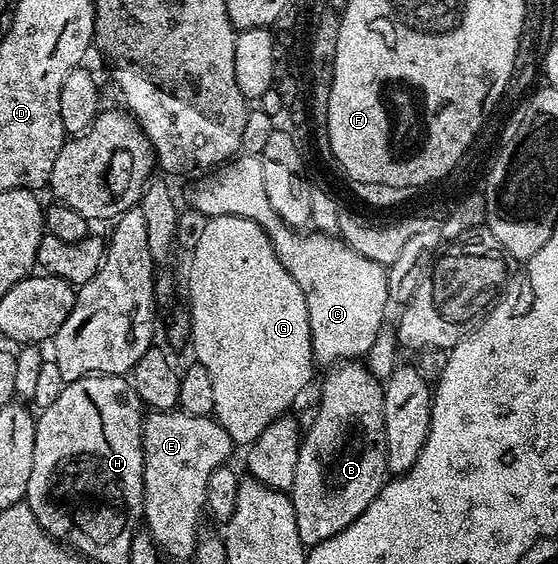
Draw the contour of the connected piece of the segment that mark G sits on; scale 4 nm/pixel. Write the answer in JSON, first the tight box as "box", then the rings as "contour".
{"box":[188,216,315,446],"contour":[[[238,216],[208,217],[203,226],[203,234],[200,236],[199,242],[195,242],[190,256],[193,257],[189,260],[188,343],[193,344],[193,352],[197,355],[194,356],[196,363],[201,364],[203,370],[207,370],[207,374],[211,378],[211,386],[215,393],[213,416],[217,423],[233,439],[234,445],[241,446],[241,444],[245,444],[244,446],[251,446],[257,441],[259,434],[263,434],[263,430],[267,430],[267,426],[276,416],[286,415],[292,409],[289,407],[296,402],[297,395],[308,386],[309,379],[313,376],[315,361],[313,358],[313,343],[311,342],[311,322],[307,314],[307,298],[303,298],[303,290],[299,286],[299,282],[295,282],[295,278],[291,278],[291,274],[287,274],[283,262],[279,262],[279,258],[275,254],[265,231],[247,218],[239,218]]]}

